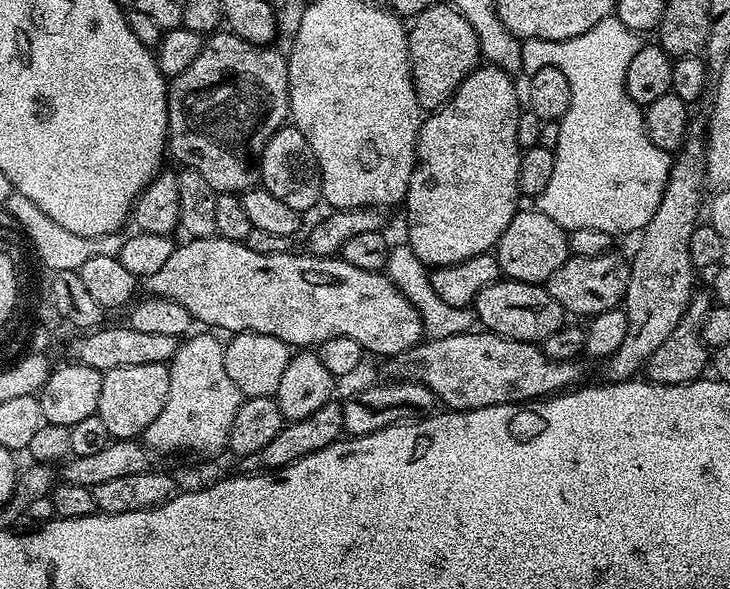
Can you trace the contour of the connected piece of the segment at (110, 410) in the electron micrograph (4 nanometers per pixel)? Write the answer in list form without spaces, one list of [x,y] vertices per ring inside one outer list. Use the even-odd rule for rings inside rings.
[[[146,362],[146,366],[118,366],[111,368],[109,372],[104,373],[102,378],[102,392],[98,394],[98,406],[96,415],[102,418],[109,437],[112,440],[136,440],[143,437],[146,426],[162,414],[162,406],[166,406],[166,394],[170,394],[170,374],[168,373],[168,364],[155,364]]]

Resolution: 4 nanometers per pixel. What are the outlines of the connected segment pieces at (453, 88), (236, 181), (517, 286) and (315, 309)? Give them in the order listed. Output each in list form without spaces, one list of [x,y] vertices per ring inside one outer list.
[[[434,2],[426,10],[422,10],[419,16],[411,21],[407,29],[408,34],[408,63],[412,66],[412,85],[416,91],[416,101],[421,109],[435,110],[448,103],[458,90],[458,86],[468,75],[476,71],[481,63],[479,38],[470,26],[466,18],[447,2]]]
[[[205,50],[202,54],[198,54],[198,58],[194,58],[194,62],[190,66],[186,66],[186,70],[175,77],[174,83],[168,90],[168,146],[167,151],[177,160],[178,163],[184,164],[185,169],[193,172],[200,172],[202,178],[206,178],[206,182],[210,182],[210,186],[216,193],[231,192],[233,194],[243,194],[250,188],[257,187],[260,179],[260,156],[266,150],[266,142],[270,142],[270,138],[279,128],[285,127],[286,121],[290,116],[288,106],[288,66],[283,55],[279,56],[276,52],[268,52],[272,50],[248,50],[252,52],[212,52]]]
[[[501,278],[476,297],[474,309],[477,321],[487,331],[505,336],[507,340],[521,340],[527,344],[539,345],[550,338],[550,334],[558,334],[566,326],[564,308],[550,298],[544,284],[527,284]]]
[[[219,238],[211,240],[189,239],[187,243],[188,245],[185,248],[180,248],[180,246],[173,247],[169,260],[158,269],[158,274],[150,274],[143,277],[142,288],[143,291],[145,288],[145,293],[148,296],[165,296],[170,302],[178,302],[178,306],[186,309],[192,315],[192,319],[197,325],[207,326],[212,330],[225,328],[228,334],[238,332],[270,334],[274,338],[278,338],[282,342],[289,344],[289,346],[295,346],[300,350],[307,349],[309,346],[319,346],[319,344],[326,342],[330,338],[345,336],[346,338],[353,338],[354,342],[358,342],[369,353],[377,352],[378,355],[385,356],[385,358],[391,358],[397,356],[399,352],[410,350],[415,344],[421,343],[422,337],[425,335],[423,322],[420,320],[418,310],[405,298],[403,293],[388,279],[384,272],[358,270],[358,266],[350,266],[342,258],[321,258],[311,254],[292,256],[293,253],[291,251],[267,256],[266,254],[258,254],[257,251],[250,250],[247,243],[239,240],[221,240]]]

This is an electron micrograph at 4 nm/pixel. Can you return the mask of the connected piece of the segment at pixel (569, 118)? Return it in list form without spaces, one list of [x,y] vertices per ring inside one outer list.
[[[613,14],[590,26],[586,34],[578,34],[578,38],[526,40],[521,46],[521,66],[525,73],[554,66],[562,70],[570,82],[570,110],[566,110],[558,122],[560,133],[554,143],[554,174],[550,178],[550,186],[546,186],[546,190],[542,190],[542,194],[534,200],[535,211],[554,218],[554,222],[565,230],[581,228],[613,234],[639,233],[647,229],[658,206],[664,201],[664,188],[670,175],[670,156],[654,146],[644,125],[643,111],[628,97],[626,70],[630,70],[630,55],[624,52],[624,32],[624,21]]]

